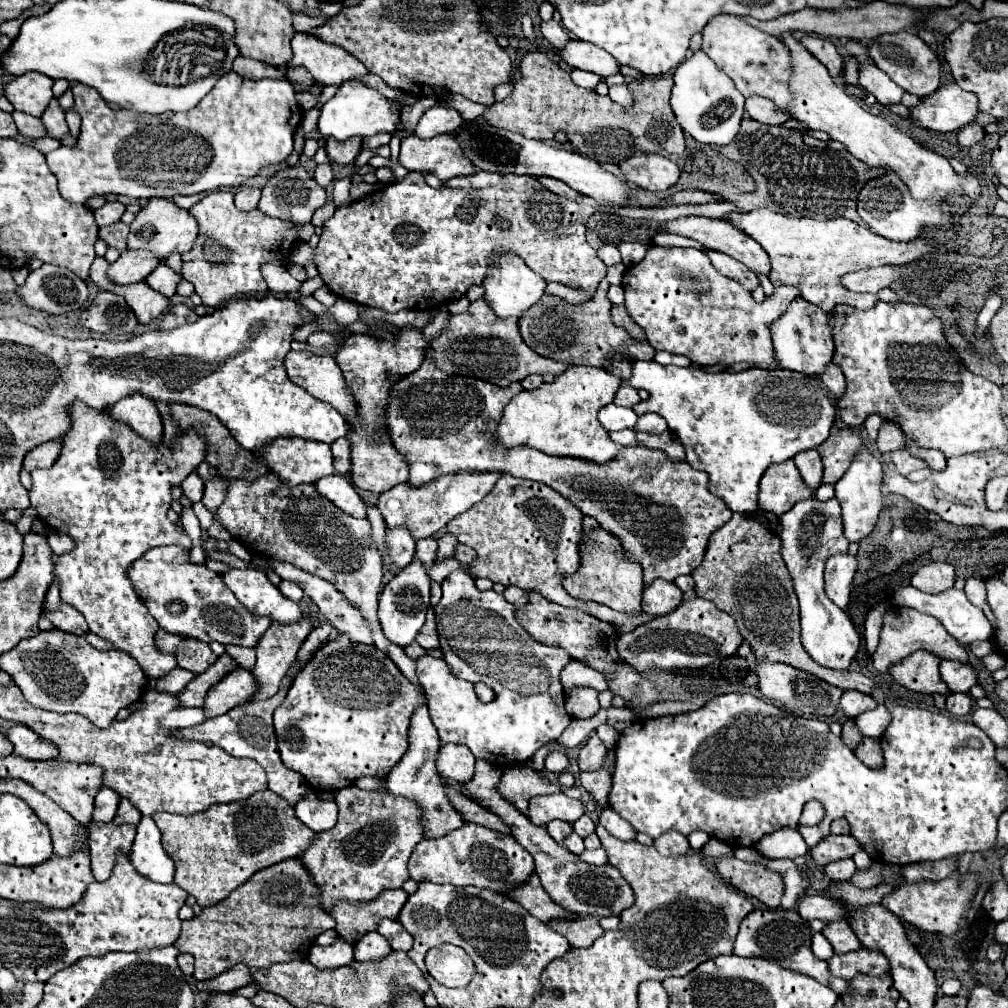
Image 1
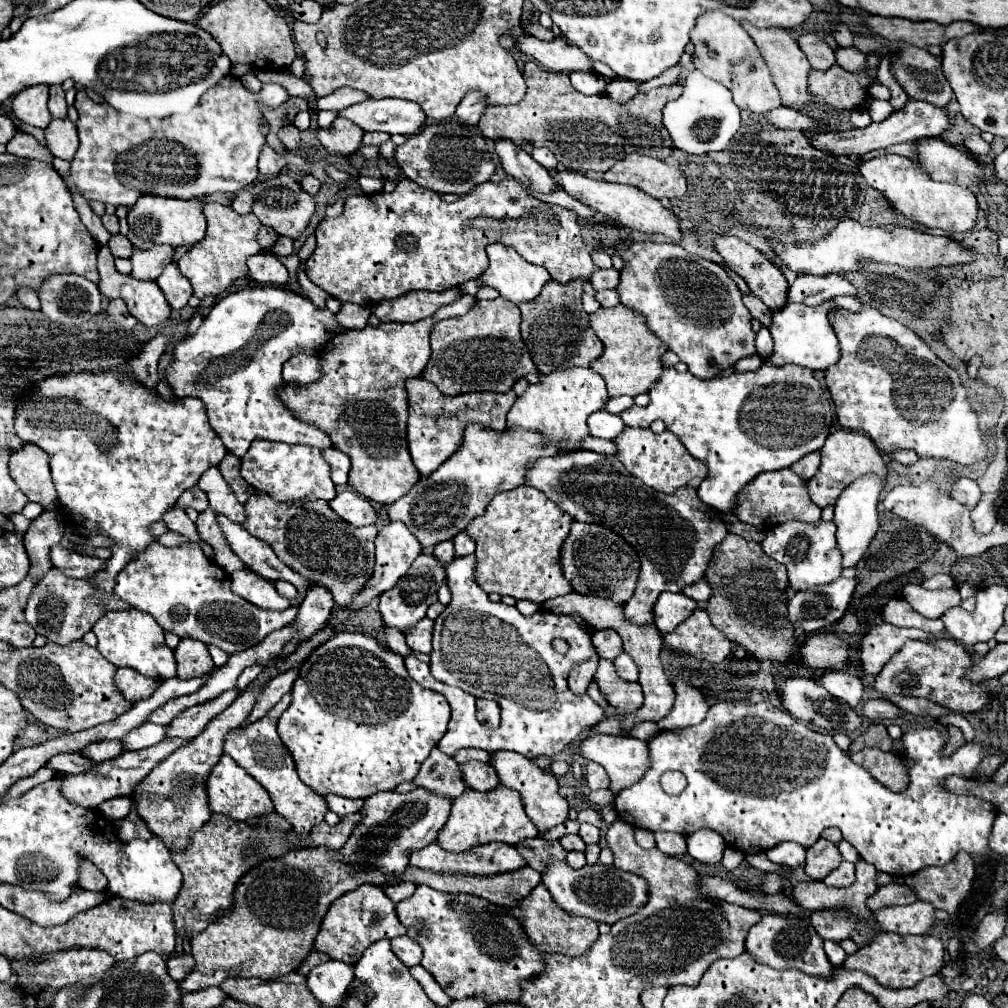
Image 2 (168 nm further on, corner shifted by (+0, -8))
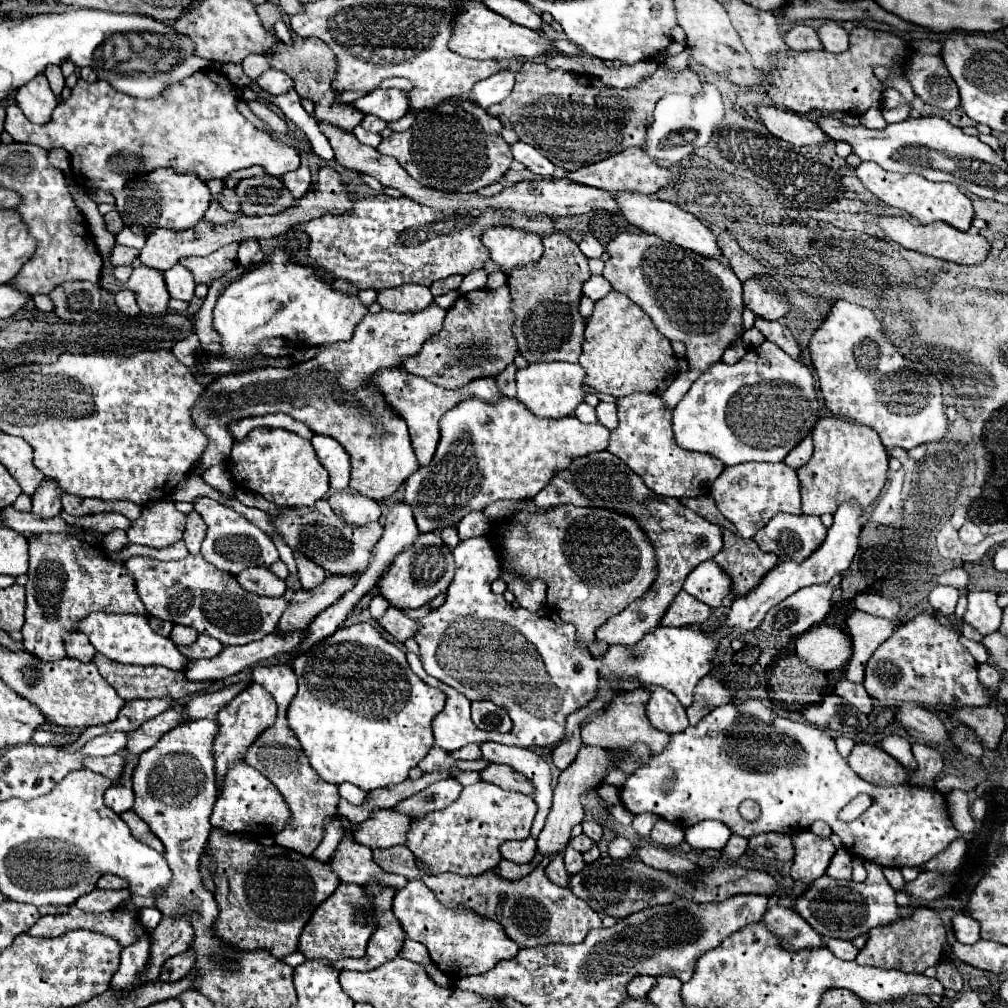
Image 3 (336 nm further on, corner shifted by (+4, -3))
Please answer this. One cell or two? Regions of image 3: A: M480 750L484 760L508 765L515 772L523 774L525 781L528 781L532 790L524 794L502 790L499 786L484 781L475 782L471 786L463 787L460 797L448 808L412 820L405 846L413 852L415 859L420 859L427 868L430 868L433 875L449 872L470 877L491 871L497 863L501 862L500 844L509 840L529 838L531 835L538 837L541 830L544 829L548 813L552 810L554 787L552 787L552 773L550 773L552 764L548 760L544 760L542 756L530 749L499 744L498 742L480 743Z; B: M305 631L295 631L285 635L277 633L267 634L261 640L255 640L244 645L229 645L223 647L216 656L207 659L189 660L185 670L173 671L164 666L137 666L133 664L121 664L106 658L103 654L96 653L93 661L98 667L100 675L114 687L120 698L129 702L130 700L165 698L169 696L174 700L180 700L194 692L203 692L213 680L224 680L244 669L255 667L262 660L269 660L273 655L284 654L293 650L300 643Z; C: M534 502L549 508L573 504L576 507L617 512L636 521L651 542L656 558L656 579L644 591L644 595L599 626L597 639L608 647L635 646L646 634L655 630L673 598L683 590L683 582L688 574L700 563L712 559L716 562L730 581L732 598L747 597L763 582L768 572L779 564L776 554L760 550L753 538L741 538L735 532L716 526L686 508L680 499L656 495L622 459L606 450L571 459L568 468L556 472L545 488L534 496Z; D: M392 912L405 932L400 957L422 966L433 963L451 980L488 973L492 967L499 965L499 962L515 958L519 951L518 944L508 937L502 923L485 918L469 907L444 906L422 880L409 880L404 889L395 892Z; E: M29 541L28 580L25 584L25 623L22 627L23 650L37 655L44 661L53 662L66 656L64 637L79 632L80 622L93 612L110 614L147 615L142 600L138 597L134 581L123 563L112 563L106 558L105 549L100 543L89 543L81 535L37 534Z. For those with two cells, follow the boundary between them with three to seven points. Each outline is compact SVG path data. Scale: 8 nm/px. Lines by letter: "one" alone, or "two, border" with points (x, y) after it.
A: two, border (527, 794), (536, 807), (530, 830), (531, 834)
B: two, border (184, 671), (183, 674), (189, 681), (201, 681), (207, 684)
C: two, border (723, 529), (722, 547), (712, 558)
D: two, border (405, 937), (407, 936), (419, 941), (429, 953), (431, 962)
E: one

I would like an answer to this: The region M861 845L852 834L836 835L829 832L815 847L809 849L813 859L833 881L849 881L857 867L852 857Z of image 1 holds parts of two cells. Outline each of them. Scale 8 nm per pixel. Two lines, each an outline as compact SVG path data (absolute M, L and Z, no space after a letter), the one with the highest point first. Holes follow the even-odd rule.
M829 832L815 847L809 849L811 859L821 868L840 859L852 858L861 849L861 845L852 834L836 835Z
M852 858L833 861L824 866L824 873L833 881L849 881L856 873L857 867Z

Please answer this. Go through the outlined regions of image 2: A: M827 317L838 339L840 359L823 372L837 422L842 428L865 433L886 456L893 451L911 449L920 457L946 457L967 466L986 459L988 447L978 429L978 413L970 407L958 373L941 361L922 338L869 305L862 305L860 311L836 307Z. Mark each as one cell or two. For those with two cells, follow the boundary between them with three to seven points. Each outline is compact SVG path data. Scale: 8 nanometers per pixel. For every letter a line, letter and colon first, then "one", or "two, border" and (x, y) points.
A: one

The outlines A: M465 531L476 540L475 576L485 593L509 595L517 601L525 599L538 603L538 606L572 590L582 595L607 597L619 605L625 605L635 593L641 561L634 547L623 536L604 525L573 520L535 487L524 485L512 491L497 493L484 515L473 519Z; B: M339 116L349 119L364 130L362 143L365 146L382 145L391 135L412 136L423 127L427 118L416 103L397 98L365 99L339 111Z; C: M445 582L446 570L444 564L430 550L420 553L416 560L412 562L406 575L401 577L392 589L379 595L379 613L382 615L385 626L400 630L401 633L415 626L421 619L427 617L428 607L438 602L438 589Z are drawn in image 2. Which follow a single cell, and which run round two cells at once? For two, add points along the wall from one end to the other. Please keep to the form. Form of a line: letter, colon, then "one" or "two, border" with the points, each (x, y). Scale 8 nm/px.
A: two, border (573, 520), (570, 523), (569, 533), (559, 548), (558, 560), (562, 574), (572, 589)
B: two, border (365, 132), (382, 131), (390, 136)
C: one

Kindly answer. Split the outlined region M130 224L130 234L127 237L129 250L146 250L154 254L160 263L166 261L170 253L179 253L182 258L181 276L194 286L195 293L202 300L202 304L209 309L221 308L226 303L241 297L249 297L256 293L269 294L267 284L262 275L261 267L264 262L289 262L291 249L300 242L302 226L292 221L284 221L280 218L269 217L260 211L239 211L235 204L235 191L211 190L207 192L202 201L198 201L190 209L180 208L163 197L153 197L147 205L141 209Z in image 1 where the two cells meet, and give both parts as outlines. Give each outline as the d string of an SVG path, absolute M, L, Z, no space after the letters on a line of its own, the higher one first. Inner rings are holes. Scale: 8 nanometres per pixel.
M211 190L202 201L188 209L198 222L198 236L192 249L183 253L181 276L194 286L202 304L209 309L221 308L226 303L256 293L269 294L262 275L264 262L289 262L291 249L300 242L302 226L292 221L269 217L260 211L239 211L235 191Z
M153 197L147 205L141 209L130 224L130 234L127 237L129 250L146 250L154 254L160 263L166 261L170 253L188 253L192 249L196 236L198 236L198 222L190 215L187 209L180 208L163 197Z

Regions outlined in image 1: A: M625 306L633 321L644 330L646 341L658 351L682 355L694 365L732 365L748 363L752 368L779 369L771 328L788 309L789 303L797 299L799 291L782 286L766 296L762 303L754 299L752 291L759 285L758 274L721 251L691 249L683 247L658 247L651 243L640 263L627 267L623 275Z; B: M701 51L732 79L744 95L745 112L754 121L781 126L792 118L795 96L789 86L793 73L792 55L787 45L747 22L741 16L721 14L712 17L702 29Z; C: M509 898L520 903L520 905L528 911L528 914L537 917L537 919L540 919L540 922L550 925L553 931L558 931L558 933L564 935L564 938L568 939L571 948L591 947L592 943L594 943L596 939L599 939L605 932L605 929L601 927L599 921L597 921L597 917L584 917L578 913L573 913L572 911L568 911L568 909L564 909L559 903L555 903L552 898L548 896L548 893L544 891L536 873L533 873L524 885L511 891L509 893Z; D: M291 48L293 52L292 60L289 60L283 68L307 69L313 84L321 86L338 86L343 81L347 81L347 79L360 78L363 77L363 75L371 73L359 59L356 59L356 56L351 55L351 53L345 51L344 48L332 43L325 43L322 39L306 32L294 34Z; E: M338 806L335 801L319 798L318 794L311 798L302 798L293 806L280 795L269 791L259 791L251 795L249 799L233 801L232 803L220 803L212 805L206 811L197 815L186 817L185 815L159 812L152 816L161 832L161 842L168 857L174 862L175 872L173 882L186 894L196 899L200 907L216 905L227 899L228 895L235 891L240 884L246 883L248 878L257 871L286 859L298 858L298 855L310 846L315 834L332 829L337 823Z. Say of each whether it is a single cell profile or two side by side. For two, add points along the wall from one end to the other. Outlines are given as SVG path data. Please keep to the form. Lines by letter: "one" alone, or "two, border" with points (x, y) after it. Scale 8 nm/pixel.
A: two, border (704, 251), (703, 253), (718, 270), (728, 277), (735, 278), (750, 292)
B: two, border (745, 98), (752, 94), (763, 96), (771, 100), (775, 106), (791, 117)
C: two, border (584, 917), (578, 919), (560, 918), (547, 923)
D: one
E: two, border (295, 806), (294, 813), (315, 833)

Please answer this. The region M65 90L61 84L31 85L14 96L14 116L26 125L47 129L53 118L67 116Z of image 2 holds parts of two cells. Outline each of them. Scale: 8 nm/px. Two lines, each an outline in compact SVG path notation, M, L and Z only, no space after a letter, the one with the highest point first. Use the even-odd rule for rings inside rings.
M31 85L13 98L11 111L20 122L44 130L48 128L53 119L48 109L48 85Z
M61 84L49 86L48 109L53 118L64 118L67 116L67 104L64 93L65 90Z

